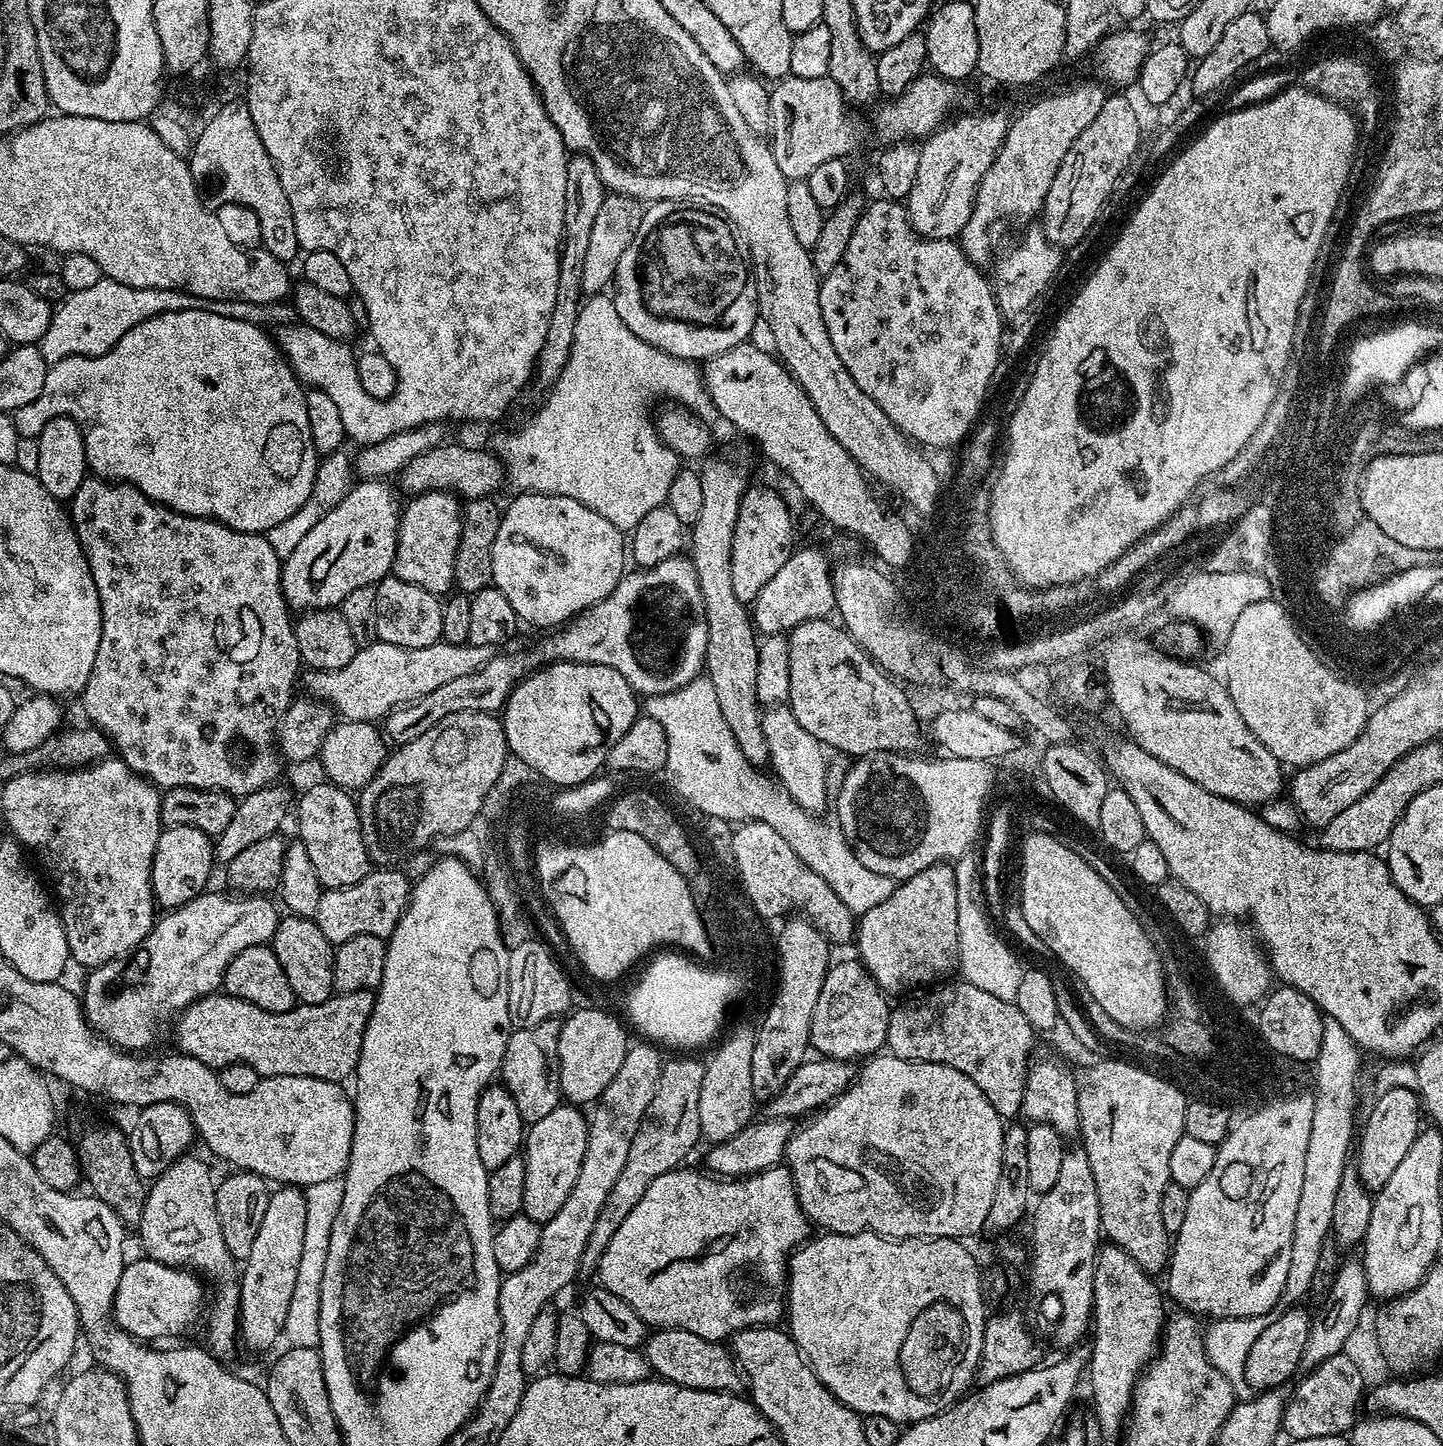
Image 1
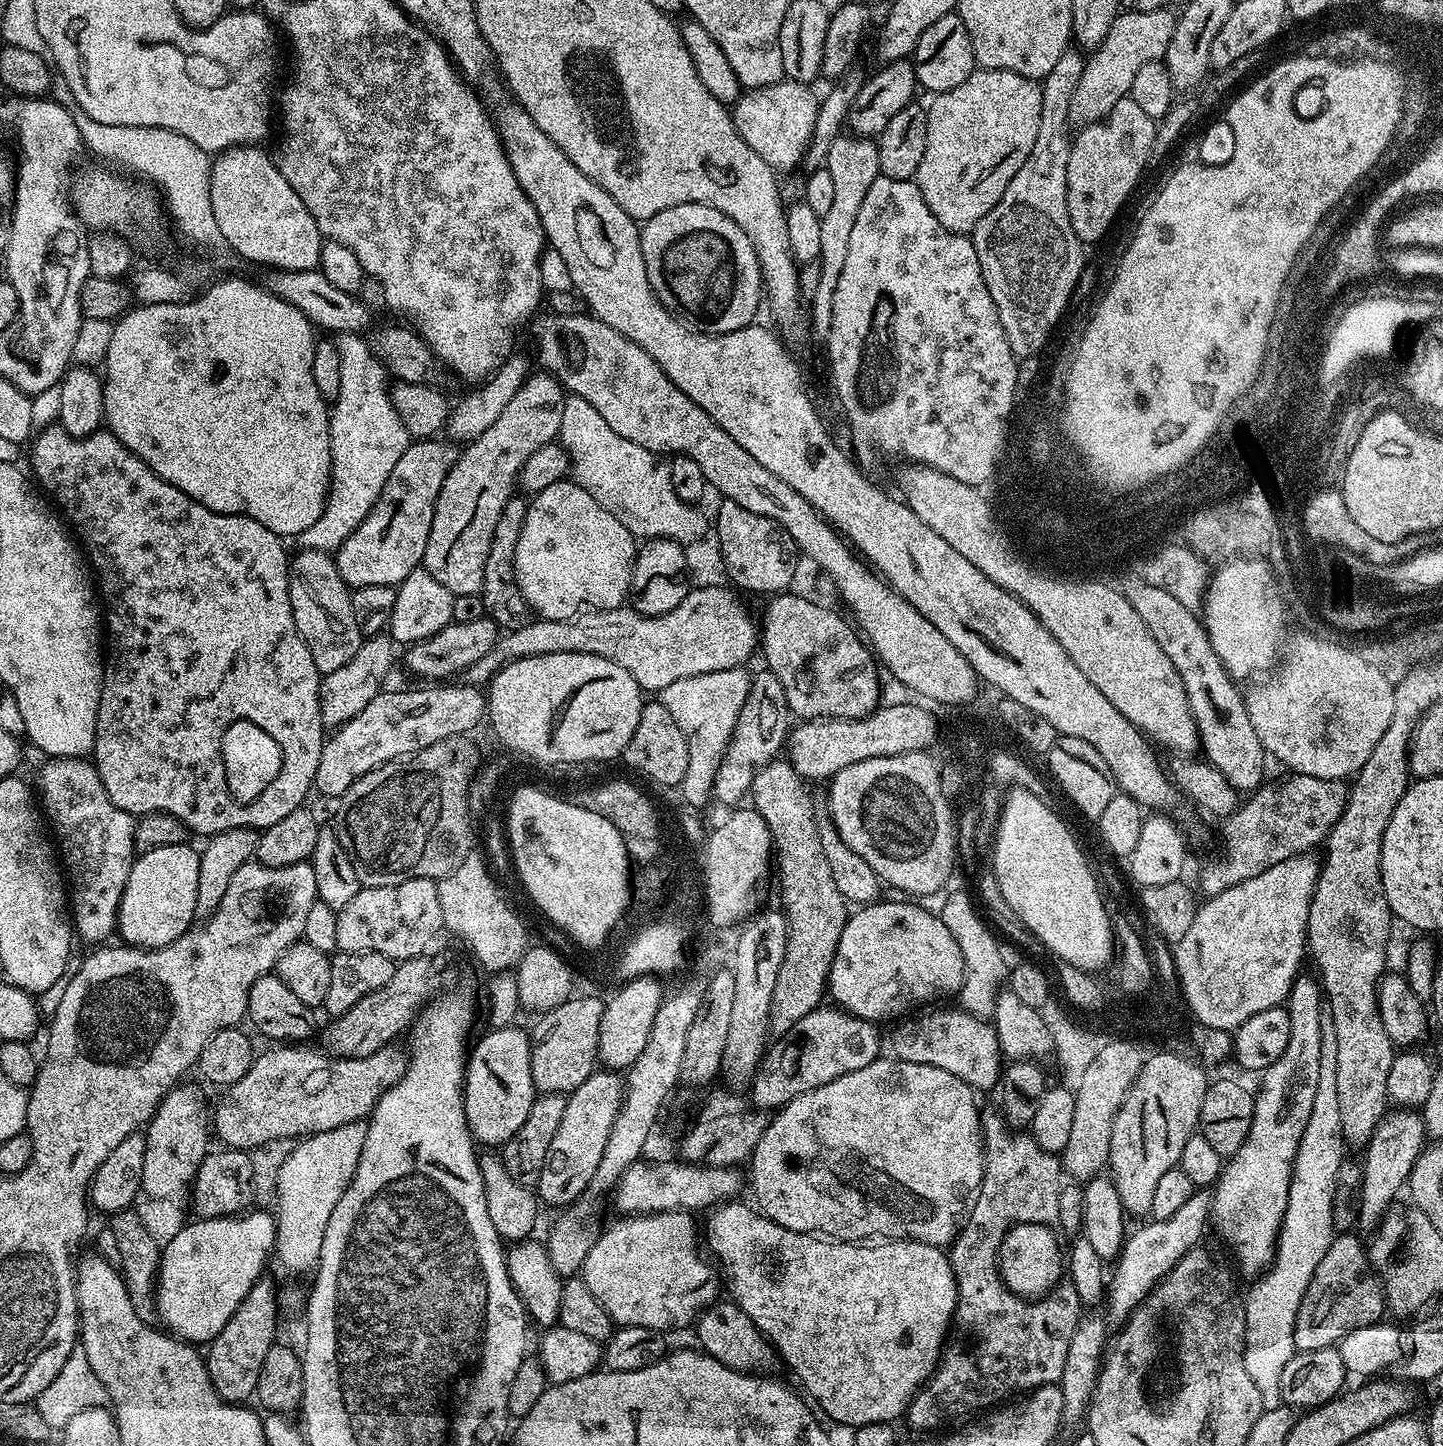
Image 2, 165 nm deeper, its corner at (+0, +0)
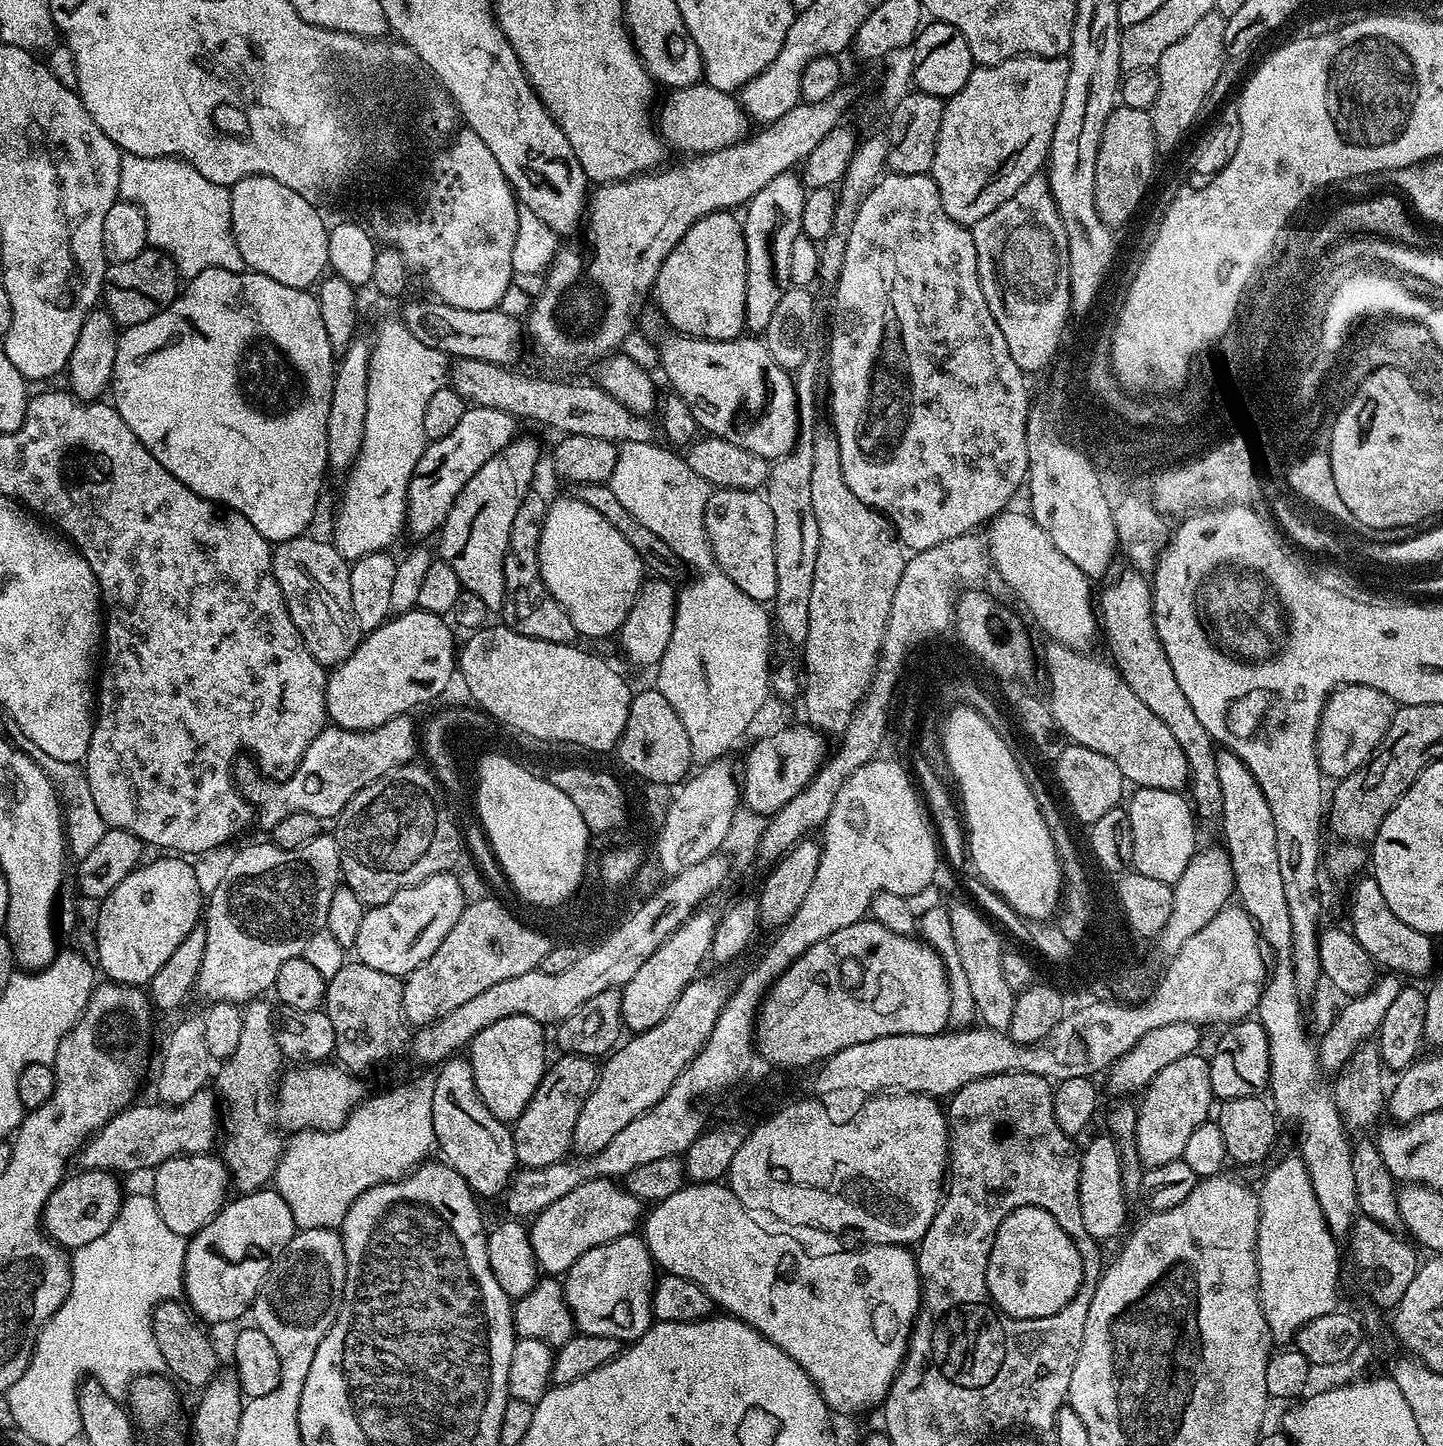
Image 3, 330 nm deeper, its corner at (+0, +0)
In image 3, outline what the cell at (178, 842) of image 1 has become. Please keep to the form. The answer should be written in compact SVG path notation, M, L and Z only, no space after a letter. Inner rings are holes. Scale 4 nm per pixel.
M179 855L161 856L161 860L141 863L110 890L105 900L99 901L94 960L111 983L151 985L154 974L178 950L182 938L201 923L202 896L200 900L200 880L195 870Z

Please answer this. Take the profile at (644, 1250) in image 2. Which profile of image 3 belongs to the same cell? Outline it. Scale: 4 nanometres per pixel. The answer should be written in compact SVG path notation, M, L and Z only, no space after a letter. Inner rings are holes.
M636 1234L586 1250L562 1280L564 1297L577 1329L586 1336L614 1338L621 1342L634 1341L647 1332L654 1323L652 1268L654 1261L648 1246Z

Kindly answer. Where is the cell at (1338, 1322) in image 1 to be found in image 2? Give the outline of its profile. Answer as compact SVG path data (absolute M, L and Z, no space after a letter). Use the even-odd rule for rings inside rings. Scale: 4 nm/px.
M1392 1110L1378 1122L1368 1147L1363 1149L1361 1178L1361 1196L1358 1224L1359 1227L1375 1230L1380 1225L1380 1219L1397 1201L1396 1196L1408 1183L1408 1175L1416 1165L1416 1159L1426 1147L1424 1118L1416 1110Z

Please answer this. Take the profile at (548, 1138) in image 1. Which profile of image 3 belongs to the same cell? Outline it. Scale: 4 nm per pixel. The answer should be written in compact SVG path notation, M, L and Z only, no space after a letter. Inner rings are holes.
M697 975L688 983L678 1002L674 1002L658 1026L628 1038L632 1040L625 1039L603 1061L596 1078L596 1088L586 1098L582 1114L578 1114L578 1126L574 1126L572 1146L579 1155L592 1156L600 1152L614 1139L618 1130L630 1126L634 1118L654 1107L670 1086L674 1086L678 1074L682 1074L702 1046L706 1046L710 1032L714 1030L714 1022L718 1022L718 1014L728 1001L730 984L720 976L704 975Z

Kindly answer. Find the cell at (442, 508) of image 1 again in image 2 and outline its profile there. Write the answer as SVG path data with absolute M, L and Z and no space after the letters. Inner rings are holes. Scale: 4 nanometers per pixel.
M543 370L533 371L503 408L502 414L487 427L485 433L465 447L468 448L465 452L463 449L457 455L454 466L446 474L446 482L442 482L442 490L438 494L434 522L430 522L430 538L426 538L422 567L430 574L430 578L442 582L442 586L446 586L446 590L450 590L453 596L479 592L482 574L486 570L486 554L490 554L494 526L498 526L498 518L502 518L506 502L517 491L520 471L530 454L559 437L565 399L566 389L554 377Z

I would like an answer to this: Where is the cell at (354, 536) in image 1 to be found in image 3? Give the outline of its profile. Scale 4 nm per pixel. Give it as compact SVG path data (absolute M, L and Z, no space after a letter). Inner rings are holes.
M465 407L458 426L446 434L446 438L438 438L427 444L422 458L410 478L408 487L407 535L428 536L443 525L446 514L450 514L450 506L458 498L462 486L498 454L511 440L518 435L517 417L493 408Z

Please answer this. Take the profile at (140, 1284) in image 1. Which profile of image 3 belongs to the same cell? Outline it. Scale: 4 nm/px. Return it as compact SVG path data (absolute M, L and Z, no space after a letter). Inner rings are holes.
M265 1186L259 1192L240 1194L235 1198L229 1199L219 1214L187 1241L183 1295L188 1296L187 1307L208 1326L228 1324L251 1309L252 1301L263 1286L268 1271L298 1231L294 1214L290 1214L290 1206L286 1206L286 1198L282 1198L275 1187Z

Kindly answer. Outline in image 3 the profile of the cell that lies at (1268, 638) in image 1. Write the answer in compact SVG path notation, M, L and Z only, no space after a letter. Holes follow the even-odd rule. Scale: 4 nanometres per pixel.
M1365 684L1337 687L1324 704L1316 731L1316 758L1321 773L1333 780L1341 780L1360 769L1382 742L1397 707L1396 701L1382 694L1382 690L1374 690Z

